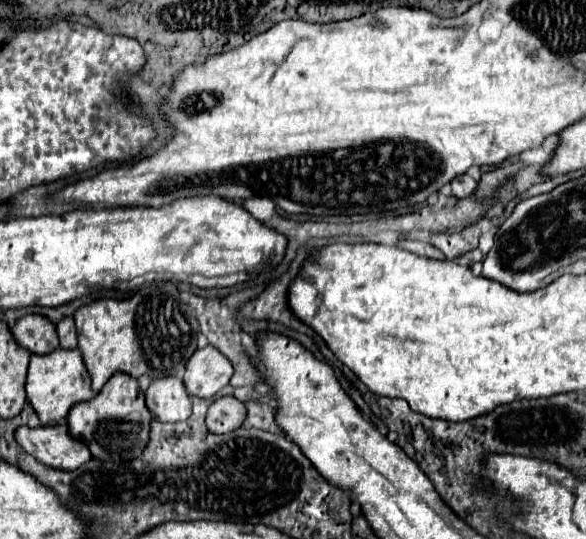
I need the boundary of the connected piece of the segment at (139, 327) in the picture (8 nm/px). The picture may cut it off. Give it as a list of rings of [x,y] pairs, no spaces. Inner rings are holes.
[[[149,283],[129,299],[95,299],[81,305],[73,319],[95,393],[115,371],[133,377],[147,373],[151,379],[165,375],[183,377],[185,363],[197,349],[197,321],[187,315],[187,307],[179,305],[179,289],[173,283]]]

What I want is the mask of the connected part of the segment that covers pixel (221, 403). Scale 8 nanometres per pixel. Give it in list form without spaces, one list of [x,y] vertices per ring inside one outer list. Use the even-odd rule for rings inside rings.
[[[235,397],[215,399],[207,411],[207,427],[211,433],[229,433],[241,427],[247,415],[245,405]]]

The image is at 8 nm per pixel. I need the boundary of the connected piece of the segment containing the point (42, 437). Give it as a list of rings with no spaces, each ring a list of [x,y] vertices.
[[[65,423],[41,425],[37,429],[21,425],[15,431],[15,439],[29,455],[55,469],[73,471],[91,459],[87,445],[69,435]]]

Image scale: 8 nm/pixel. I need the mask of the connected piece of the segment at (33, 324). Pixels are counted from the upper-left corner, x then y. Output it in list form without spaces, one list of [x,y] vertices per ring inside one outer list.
[[[25,315],[11,329],[15,341],[31,353],[45,355],[59,347],[55,325],[43,315]]]

